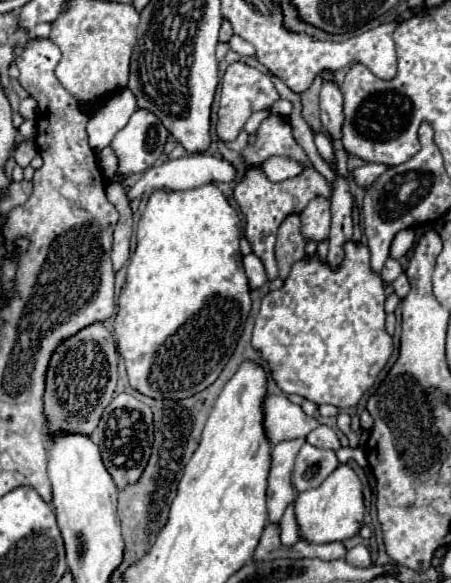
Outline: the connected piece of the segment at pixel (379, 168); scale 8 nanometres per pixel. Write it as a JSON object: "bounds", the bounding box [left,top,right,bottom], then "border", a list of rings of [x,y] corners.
{"bounds":[352,163,388,187],"border":[[[370,163],[370,165],[356,167],[356,169],[352,171],[352,177],[354,177],[356,185],[360,185],[360,187],[370,187],[370,185],[372,185],[372,181],[374,181],[378,175],[382,175],[386,169],[388,169],[386,165]]]}

